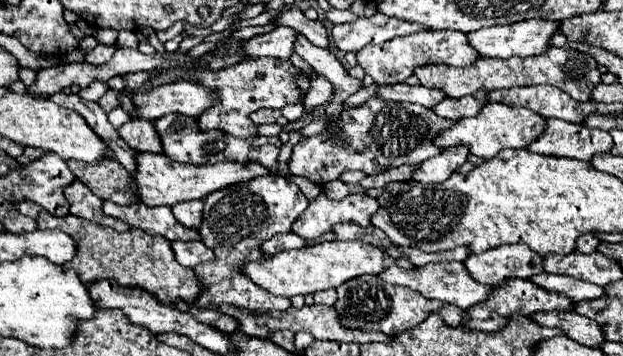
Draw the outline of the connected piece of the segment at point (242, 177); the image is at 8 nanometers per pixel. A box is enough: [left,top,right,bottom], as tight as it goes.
[132,153,268,205]

